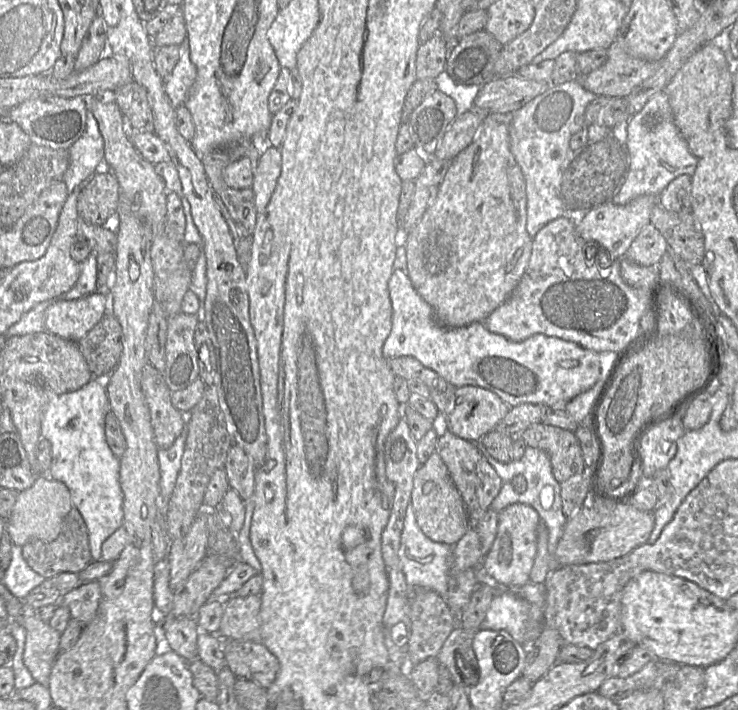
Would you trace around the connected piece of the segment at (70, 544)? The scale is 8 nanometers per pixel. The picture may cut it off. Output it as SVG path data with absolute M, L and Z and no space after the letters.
M72 506L65 517L59 535L52 541L32 540L22 547L22 556L29 567L45 579L60 573L79 573L93 560L90 552L88 530L78 511Z

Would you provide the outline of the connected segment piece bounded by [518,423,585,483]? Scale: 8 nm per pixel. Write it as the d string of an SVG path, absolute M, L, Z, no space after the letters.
M537 423L518 436L527 446L548 454L553 476L558 483L584 471L582 450L572 431Z

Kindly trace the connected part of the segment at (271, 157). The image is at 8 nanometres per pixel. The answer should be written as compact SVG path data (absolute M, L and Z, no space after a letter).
M267 145L256 165L252 191L255 194L255 208L257 213L262 212L269 203L276 188L282 169L280 149Z

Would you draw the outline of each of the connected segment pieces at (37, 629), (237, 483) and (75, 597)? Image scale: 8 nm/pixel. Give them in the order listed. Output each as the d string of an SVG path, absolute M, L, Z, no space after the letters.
M23 604L22 625L26 631L23 662L36 683L47 686L60 653L61 634L35 616L34 608Z
M237 444L228 451L224 464L229 486L234 489L242 500L252 499L255 491L255 470L251 458Z
M92 580L62 596L56 605L66 606L71 618L86 626L94 619L100 600L101 580Z

